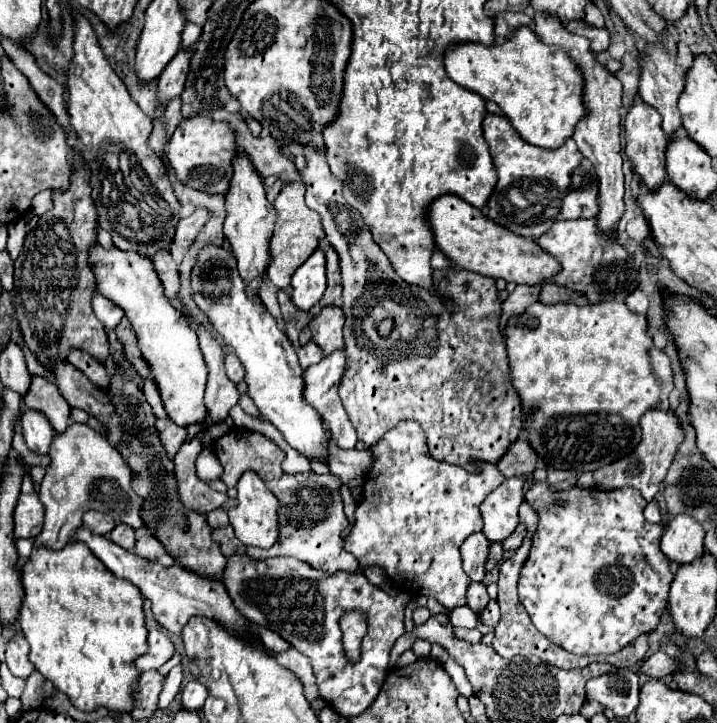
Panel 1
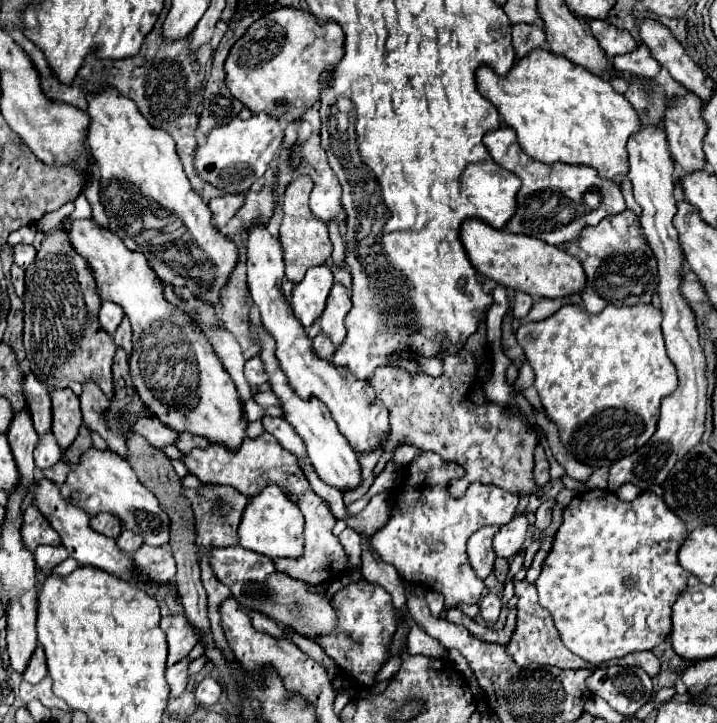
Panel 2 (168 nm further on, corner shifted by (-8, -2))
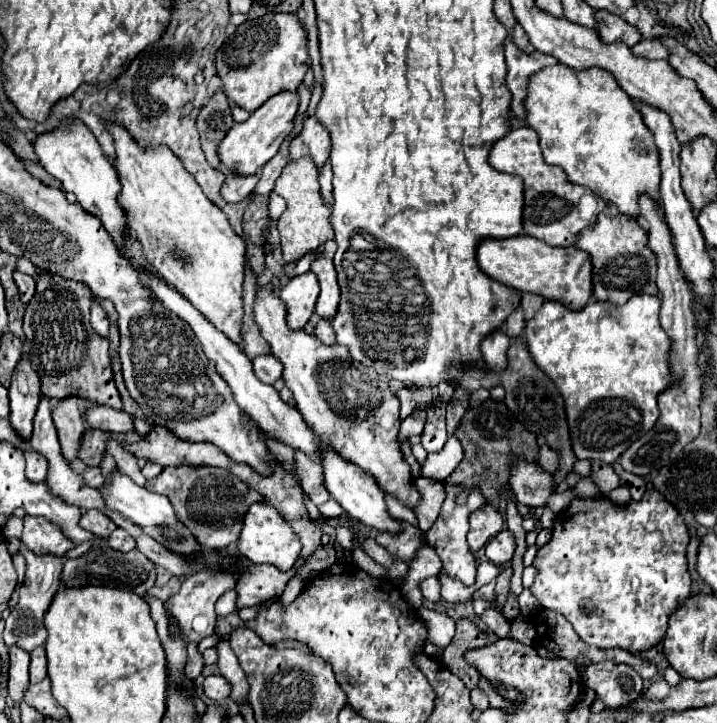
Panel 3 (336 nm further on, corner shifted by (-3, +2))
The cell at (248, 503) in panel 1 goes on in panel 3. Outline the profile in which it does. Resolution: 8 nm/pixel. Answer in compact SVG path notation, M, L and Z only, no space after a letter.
M260 501L254 503L246 517L244 517L244 527L238 539L238 553L246 555L246 559L250 563L270 563L276 565L282 571L288 571L298 555L302 551L302 543L298 539L298 535L292 531L290 523L286 523L286 519L278 513L278 509L270 503L270 501Z

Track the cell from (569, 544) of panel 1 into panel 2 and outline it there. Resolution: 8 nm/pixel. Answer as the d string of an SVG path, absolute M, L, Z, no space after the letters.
M607 489L577 495L565 507L565 519L535 583L539 603L551 611L565 647L589 663L603 663L635 651L651 651L665 641L671 633L671 607L689 579L677 559L683 539L687 539L685 523L653 491L643 491L629 503Z

